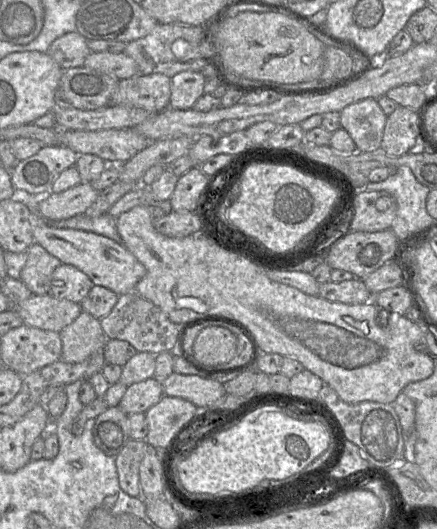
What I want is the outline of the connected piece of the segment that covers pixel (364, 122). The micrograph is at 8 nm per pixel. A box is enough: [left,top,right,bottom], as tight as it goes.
[340,98,386,152]

